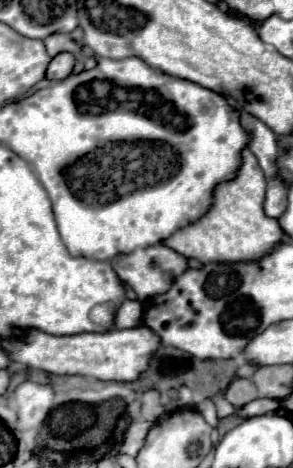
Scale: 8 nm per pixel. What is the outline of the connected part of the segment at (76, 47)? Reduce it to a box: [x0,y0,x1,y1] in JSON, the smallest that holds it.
[44,34,80,58]

